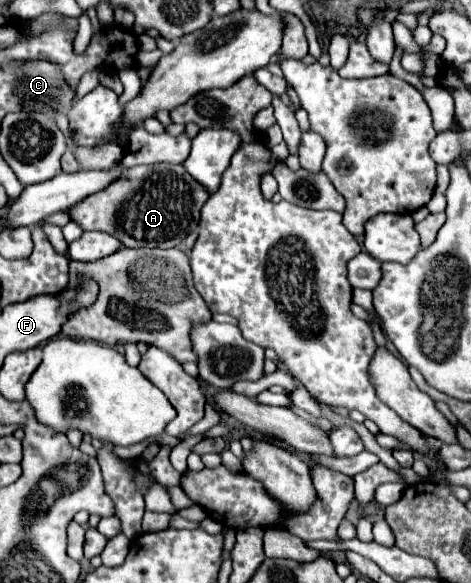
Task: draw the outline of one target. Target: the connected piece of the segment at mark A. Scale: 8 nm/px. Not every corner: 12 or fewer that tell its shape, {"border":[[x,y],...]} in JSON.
{"border":[[178,164],[122,168],[66,210],[124,246],[180,246],[208,192]]}

